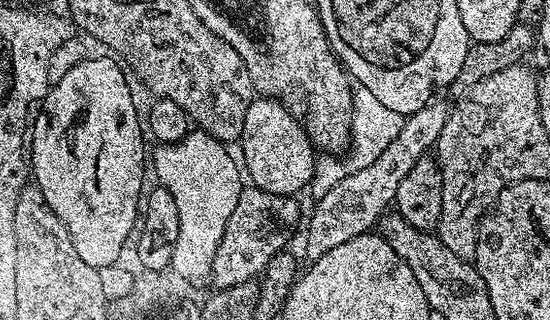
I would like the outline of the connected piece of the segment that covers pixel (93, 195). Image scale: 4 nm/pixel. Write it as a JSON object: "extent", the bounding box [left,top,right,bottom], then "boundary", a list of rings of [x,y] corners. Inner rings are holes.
{"extent":[30,55,146,270],"boundary":[[[89,55],[82,62],[78,62],[78,66],[72,66],[61,79],[49,87],[47,94],[40,101],[38,111],[30,124],[30,176],[31,179],[32,176],[36,179],[33,180],[35,187],[42,190],[42,195],[46,197],[46,202],[50,202],[50,210],[54,210],[54,214],[58,214],[58,218],[62,218],[62,222],[70,234],[70,242],[74,242],[74,250],[78,250],[79,256],[82,257],[82,262],[87,262],[89,266],[94,266],[101,270],[108,270],[110,269],[112,259],[125,255],[126,248],[124,248],[124,243],[127,242],[128,235],[131,232],[133,235],[134,229],[138,224],[138,213],[142,208],[142,193],[146,188],[146,183],[144,184],[144,168],[146,172],[144,140],[146,141],[146,132],[142,127],[141,113],[140,116],[136,113],[136,100],[132,97],[132,88],[128,85],[129,77],[126,75],[125,69],[111,55],[103,55]]]}

